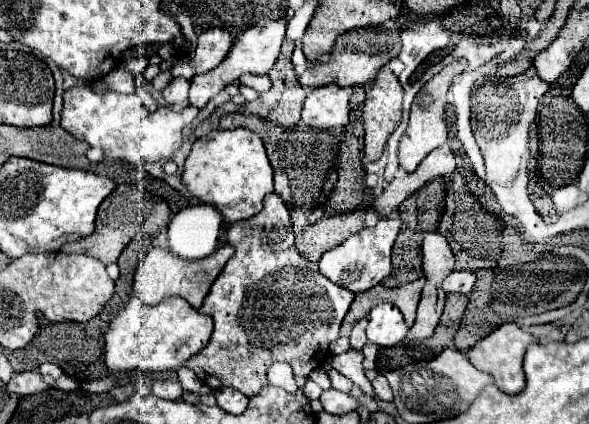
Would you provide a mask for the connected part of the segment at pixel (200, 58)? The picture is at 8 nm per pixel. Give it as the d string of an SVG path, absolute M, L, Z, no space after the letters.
M209 28L209 30L199 34L197 50L195 50L195 56L191 58L191 62L173 66L171 74L175 78L177 76L193 78L195 74L207 72L207 70L211 70L211 68L215 68L217 64L223 62L223 58L229 54L231 46L233 46L233 40L231 40L227 30L223 30L223 28Z

